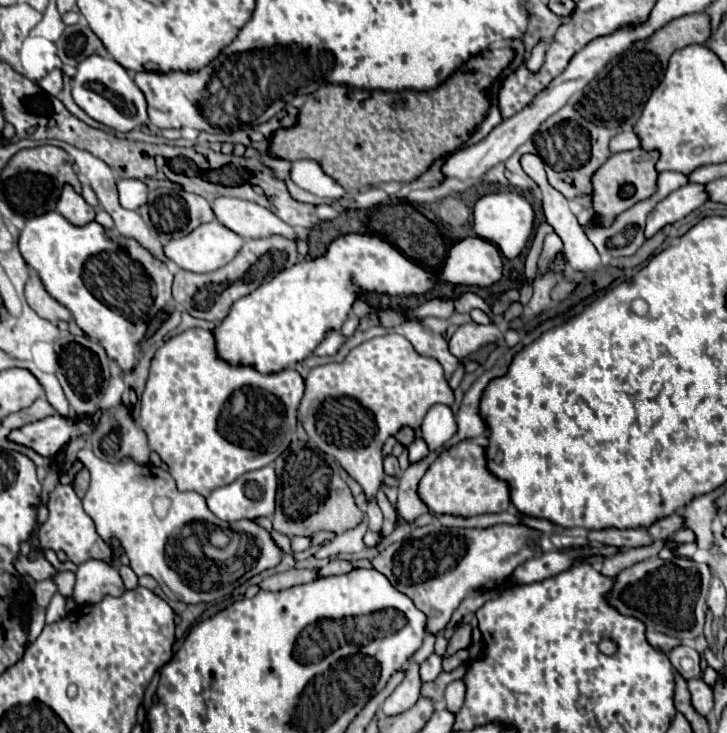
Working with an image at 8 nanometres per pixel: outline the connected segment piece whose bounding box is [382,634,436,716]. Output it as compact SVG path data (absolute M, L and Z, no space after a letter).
M428 634L424 638L424 644L414 652L414 656L408 660L404 672L404 680L396 686L396 690L386 698L384 706L382 706L382 712L386 716L396 716L396 714L402 714L406 712L408 708L412 708L416 704L416 700L420 698L420 674L418 674L418 668L420 664L430 656L434 654L434 642L436 642L436 634Z

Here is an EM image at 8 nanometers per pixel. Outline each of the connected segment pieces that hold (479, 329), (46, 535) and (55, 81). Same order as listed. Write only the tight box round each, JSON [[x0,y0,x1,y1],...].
[[448,322,502,360],[38,484,114,566],[38,68,62,96]]

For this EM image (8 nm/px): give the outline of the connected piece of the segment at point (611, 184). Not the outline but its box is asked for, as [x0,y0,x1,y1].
[592,148,660,226]

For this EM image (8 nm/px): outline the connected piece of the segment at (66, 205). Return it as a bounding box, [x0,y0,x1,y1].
[56,186,96,226]

